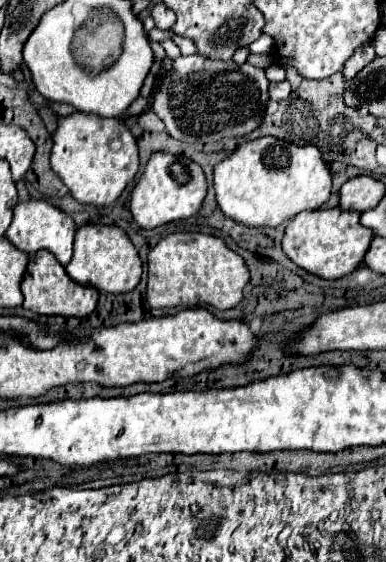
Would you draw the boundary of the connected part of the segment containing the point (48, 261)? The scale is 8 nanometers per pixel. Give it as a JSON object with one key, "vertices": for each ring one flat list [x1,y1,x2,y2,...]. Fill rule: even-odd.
{"vertices":[[41,249,37,251,25,271,23,283,21,283,21,291,23,291,23,307,39,313,39,315,63,315,63,317,87,317,95,311,97,307,97,297,99,291,95,287,83,287,79,283,75,283,67,273,65,267,55,259,55,255,51,255,49,251]]}

